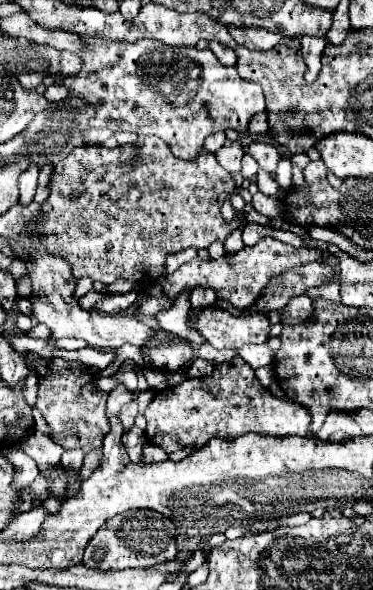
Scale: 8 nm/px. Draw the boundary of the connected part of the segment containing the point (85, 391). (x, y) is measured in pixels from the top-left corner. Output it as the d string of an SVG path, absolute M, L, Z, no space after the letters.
M38 358L28 366L38 378L36 408L48 422L52 440L64 450L78 448L86 454L98 450L102 446L102 438L110 430L110 422L106 420L108 392L98 390L96 372L82 362L70 362L64 358Z

